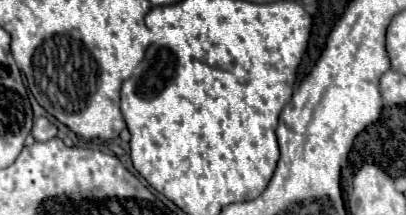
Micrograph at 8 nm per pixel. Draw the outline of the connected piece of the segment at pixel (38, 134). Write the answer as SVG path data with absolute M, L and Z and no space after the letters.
M40 117L34 121L34 127L32 127L32 137L36 141L48 141L52 137L56 137L56 125L50 123L46 117Z

